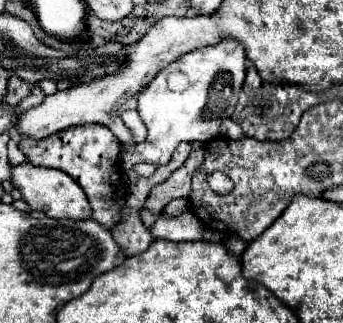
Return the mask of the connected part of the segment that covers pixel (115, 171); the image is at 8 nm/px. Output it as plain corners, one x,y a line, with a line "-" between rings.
88,124
88,126
76,126
72,130
64,130
62,134
54,134
42,140
32,138
20,138
18,148
24,152
30,164
44,166
44,168
56,168
72,176
82,190
86,192
90,206
92,206
92,218
100,222
104,228
114,228
122,212
126,208
126,182
122,178
122,168
118,166
118,154
120,154
120,140
100,124

